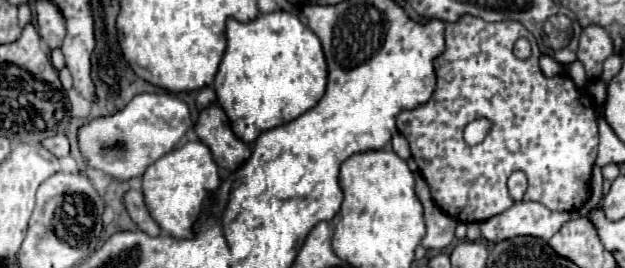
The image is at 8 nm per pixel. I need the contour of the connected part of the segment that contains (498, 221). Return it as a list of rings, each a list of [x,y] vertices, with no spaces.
[[[516,202],[510,210],[482,222],[480,230],[490,242],[502,242],[514,236],[550,240],[560,230],[560,224],[572,220],[572,216],[576,212],[552,212],[538,202]]]

